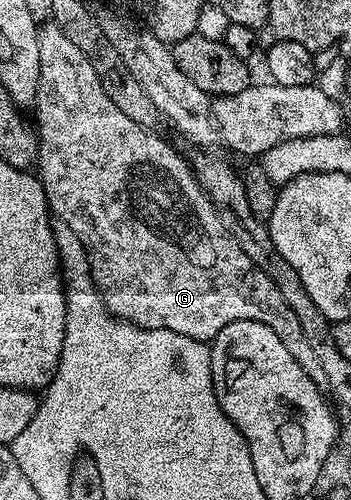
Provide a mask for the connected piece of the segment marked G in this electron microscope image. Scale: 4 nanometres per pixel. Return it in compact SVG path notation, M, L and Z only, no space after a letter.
M51 22L45 24L46 26L43 25L38 34L38 94L34 105L34 113L36 112L34 127L36 138L40 142L38 179L48 199L51 215L55 219L66 222L66 226L70 226L70 230L74 230L74 234L78 234L78 238L86 250L86 258L90 262L94 286L109 312L116 319L126 320L140 328L174 330L178 334L186 334L190 338L205 342L211 342L218 334L218 330L222 330L222 326L230 326L230 322L257 320L270 326L270 330L274 330L274 334L278 334L278 338L282 338L282 346L286 346L286 350L290 350L294 362L298 362L298 366L302 366L302 370L306 370L306 374L310 374L310 378L315 384L326 385L326 373L322 371L322 366L319 364L314 350L310 350L310 346L306 343L306 337L302 334L302 326L298 322L298 317L294 315L294 310L290 310L290 306L286 306L286 298L282 298L282 294L278 294L278 286L274 286L274 282L270 282L270 278L266 278L266 274L262 274L262 270L253 266L250 258L246 258L242 246L238 246L238 242L234 242L234 238L226 230L226 226L222 226L212 201L200 188L189 161L185 157L183 160L162 137L155 136L157 134L155 131L138 126L138 122L126 118L126 114L122 114L122 110L118 110L118 106L114 106L114 102L110 102L99 74L86 58L86 54L82 54L82 50L78 50L78 46L74 46L74 42L70 42L70 38L66 38L66 34L62 34L62 30L56 24Z

